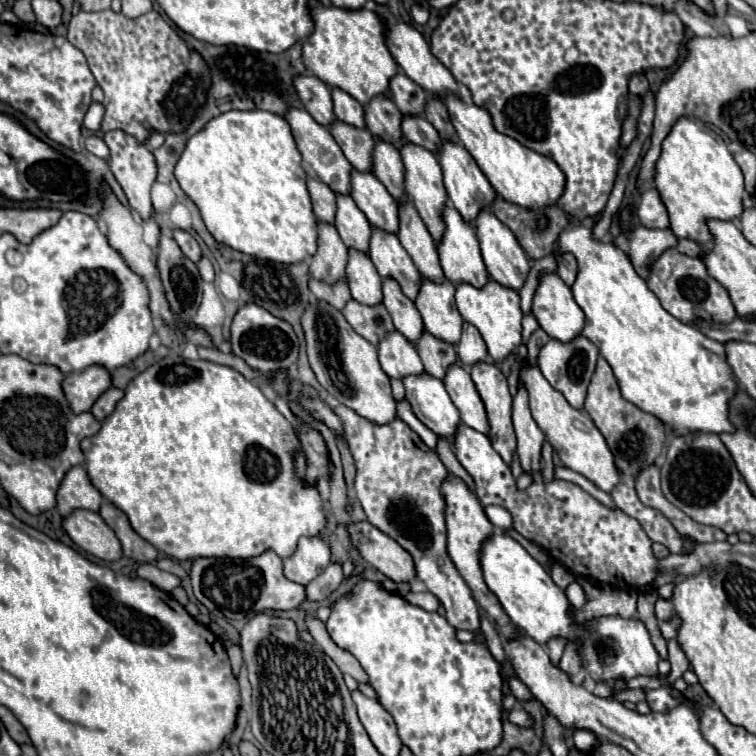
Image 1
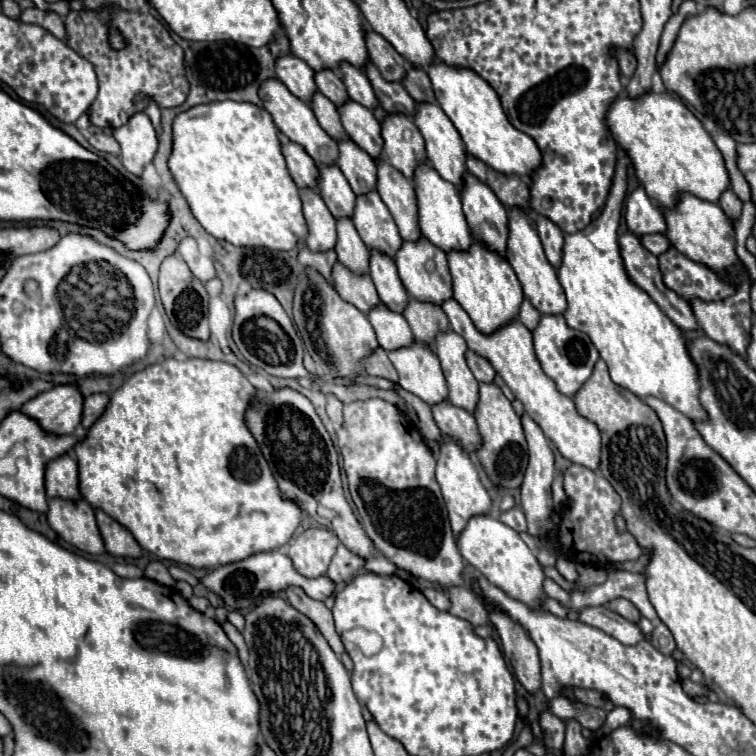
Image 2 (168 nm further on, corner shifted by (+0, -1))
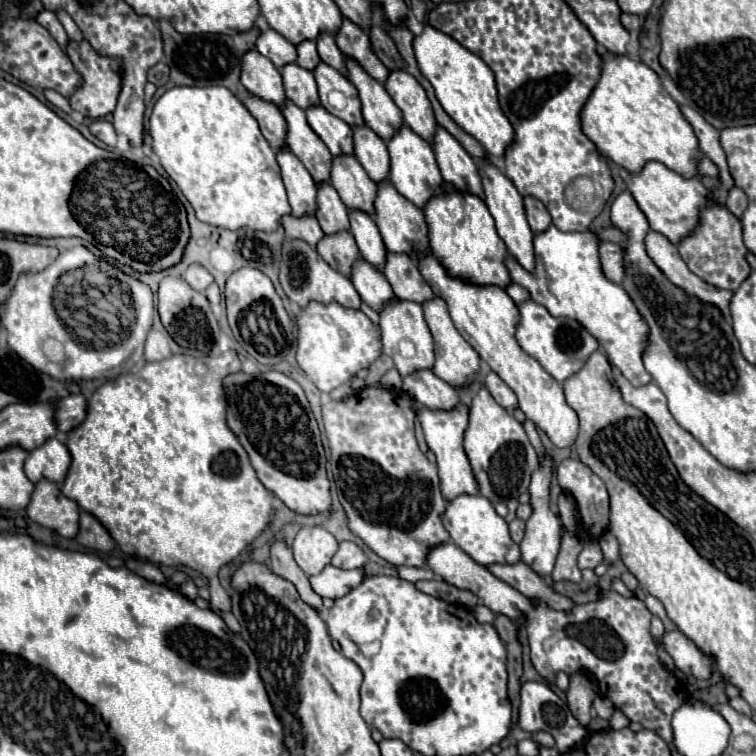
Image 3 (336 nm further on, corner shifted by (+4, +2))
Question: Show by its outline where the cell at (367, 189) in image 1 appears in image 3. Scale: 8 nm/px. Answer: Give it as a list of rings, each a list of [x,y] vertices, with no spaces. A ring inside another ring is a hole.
[[[324,107],[306,109],[306,117],[312,131],[324,141],[324,145],[330,149],[334,157],[354,155],[352,129],[344,121],[340,121],[338,117],[332,117]]]

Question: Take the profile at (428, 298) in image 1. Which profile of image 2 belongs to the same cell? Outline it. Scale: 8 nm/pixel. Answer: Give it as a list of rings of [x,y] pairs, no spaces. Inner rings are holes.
[[[420,236],[414,242],[404,240],[400,250],[394,256],[394,262],[396,262],[398,274],[402,278],[402,284],[410,296],[424,300],[424,302],[434,302],[434,304],[442,304],[444,300],[448,300],[452,296],[452,278],[448,272],[446,252],[436,248],[428,238]]]

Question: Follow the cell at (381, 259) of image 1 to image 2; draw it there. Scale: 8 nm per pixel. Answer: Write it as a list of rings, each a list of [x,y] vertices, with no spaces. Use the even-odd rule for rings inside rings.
[[[376,190],[356,196],[352,222],[368,248],[376,248],[392,258],[396,256],[398,248],[402,246],[402,238],[390,210]]]

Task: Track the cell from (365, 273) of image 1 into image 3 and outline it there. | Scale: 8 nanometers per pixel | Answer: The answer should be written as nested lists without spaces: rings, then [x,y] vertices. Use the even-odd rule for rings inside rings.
[[[324,183],[318,185],[318,213],[316,219],[326,235],[350,231],[350,215],[346,205],[340,201],[336,189]]]

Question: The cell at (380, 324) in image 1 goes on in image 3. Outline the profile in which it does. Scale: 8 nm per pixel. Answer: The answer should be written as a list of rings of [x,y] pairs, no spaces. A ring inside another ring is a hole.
[[[336,233],[336,237],[324,237],[316,247],[318,255],[344,277],[352,279],[352,267],[360,259],[360,251],[350,233]]]

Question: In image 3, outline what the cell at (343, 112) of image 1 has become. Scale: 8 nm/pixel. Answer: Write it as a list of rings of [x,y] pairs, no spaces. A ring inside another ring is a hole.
[[[304,41],[304,43],[300,43],[298,47],[296,47],[296,51],[298,51],[298,65],[300,67],[304,67],[304,69],[308,69],[308,71],[314,71],[316,67],[318,67],[318,63],[320,63],[320,55],[318,55],[318,51],[316,51],[316,43],[314,41]]]

